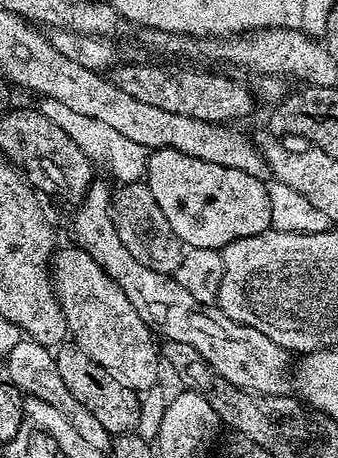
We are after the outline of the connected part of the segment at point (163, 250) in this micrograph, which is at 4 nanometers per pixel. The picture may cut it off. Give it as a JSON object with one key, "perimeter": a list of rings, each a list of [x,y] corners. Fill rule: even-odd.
{"perimeter":[[[146,183],[125,184],[116,187],[109,200],[109,215],[111,224],[117,230],[117,238],[125,242],[125,250],[141,262],[141,266],[149,266],[149,270],[157,270],[174,274],[185,251],[177,234],[173,234],[173,226],[161,214],[161,206],[157,206],[157,198],[147,189]]]}

